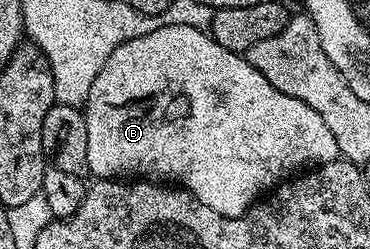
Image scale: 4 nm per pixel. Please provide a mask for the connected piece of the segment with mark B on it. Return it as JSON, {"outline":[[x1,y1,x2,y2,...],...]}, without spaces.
{"outline":[[184,26,157,28,157,32,149,32,145,36,137,36,133,40,129,40,125,44,121,44,117,47,105,60,101,72,97,72,97,80,93,80,93,88,89,88,89,100,83,110,83,115,85,116,85,128,89,132,89,160,87,161,87,169,92,175,95,173,94,177,96,179,146,180,156,184,174,184,176,187,189,191,197,200,201,200,201,204,205,204,205,208,213,208,213,212,217,212,226,218,236,218,244,214,249,207,255,205,260,196,266,195,268,191,278,186,279,183,284,181,288,176,294,175,300,168,306,167,308,164,333,162,340,157,339,149,337,148,337,140,333,140,333,132,329,132,329,127,325,125,325,120,321,120,321,116,317,116,317,112,313,112,313,108,309,108,309,104,301,104,301,100,297,100,293,96,285,96,285,92,277,92,277,88,273,88,273,84,269,84,269,80,265,80,265,76,261,76,261,72,257,72,257,68,253,68,253,64,249,64,244,55,234,54,225,48,221,48,221,44,217,44,217,40,213,40,207,30,198,30,197,28,185,28]]}

